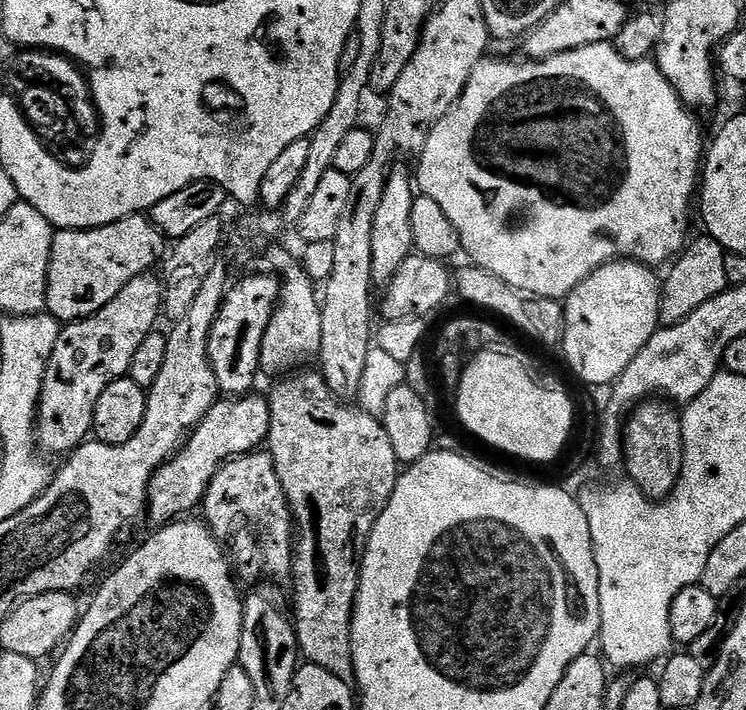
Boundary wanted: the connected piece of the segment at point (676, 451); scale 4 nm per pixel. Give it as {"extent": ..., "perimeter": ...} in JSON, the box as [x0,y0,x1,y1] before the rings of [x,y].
{"extent":[622,398,684,502],"perimeter":[[[649,398],[636,405],[627,417],[622,439],[624,442],[623,463],[628,464],[628,476],[636,483],[641,497],[652,502],[667,500],[676,489],[684,465],[684,435],[680,425],[682,416],[664,398]]]}

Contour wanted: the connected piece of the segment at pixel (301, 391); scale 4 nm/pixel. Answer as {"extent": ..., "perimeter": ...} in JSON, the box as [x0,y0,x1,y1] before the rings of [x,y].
{"extent":[266,370,402,681],"perimeter":[[[300,370],[287,378],[281,379],[280,384],[273,390],[272,396],[267,397],[270,406],[270,430],[266,441],[267,451],[272,453],[274,466],[278,474],[278,482],[282,482],[282,490],[286,494],[288,504],[292,507],[292,522],[294,525],[294,555],[292,557],[292,608],[296,625],[296,641],[300,644],[303,659],[309,664],[317,664],[330,674],[338,674],[338,678],[351,681],[356,675],[352,661],[352,609],[356,607],[356,591],[360,585],[360,563],[364,561],[364,551],[372,528],[378,522],[386,502],[390,502],[390,494],[394,494],[394,486],[402,471],[402,465],[396,459],[394,446],[390,446],[390,438],[386,434],[383,423],[363,411],[359,406],[345,402],[328,389],[323,375],[319,371]]]}

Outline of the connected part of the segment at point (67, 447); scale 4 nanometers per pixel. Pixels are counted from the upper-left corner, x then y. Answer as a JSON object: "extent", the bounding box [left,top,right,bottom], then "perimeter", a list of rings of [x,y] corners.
{"extent":[36,274,164,454],"perimeter":[[[145,274],[134,278],[134,282],[122,286],[122,290],[118,290],[118,294],[114,294],[114,298],[110,298],[110,302],[102,306],[102,310],[87,316],[85,320],[74,320],[61,327],[58,342],[54,342],[54,350],[48,359],[42,382],[40,409],[36,411],[36,439],[45,453],[68,454],[89,439],[94,422],[94,406],[98,406],[102,390],[106,390],[110,382],[127,377],[130,362],[134,359],[142,338],[146,338],[146,334],[150,334],[157,327],[156,319],[161,319],[164,285],[154,277],[155,275]]]}

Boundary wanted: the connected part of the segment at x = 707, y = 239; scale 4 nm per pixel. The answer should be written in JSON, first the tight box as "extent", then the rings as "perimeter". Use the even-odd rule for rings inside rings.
{"extent":[659,234,730,328],"perimeter":[[[700,234],[697,240],[692,238],[687,241],[684,251],[671,261],[667,269],[668,277],[665,275],[662,280],[659,327],[669,328],[690,318],[690,314],[694,314],[698,306],[706,306],[706,302],[728,291],[730,285],[726,278],[727,257],[728,253],[710,235]]]}

